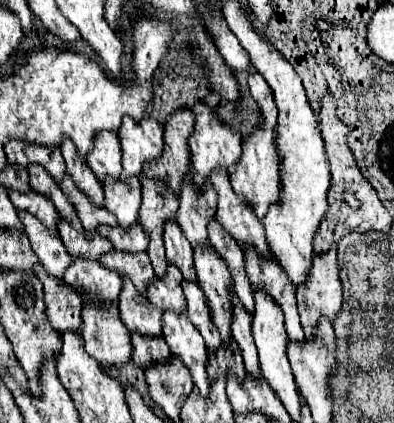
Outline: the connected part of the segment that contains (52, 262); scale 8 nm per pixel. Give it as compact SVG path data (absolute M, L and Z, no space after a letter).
M18 212L18 216L24 224L24 232L32 244L34 254L40 258L40 264L46 268L48 274L62 280L66 268L72 264L70 256L66 254L66 248L62 246L62 240L50 234L50 230L46 230L32 214Z

